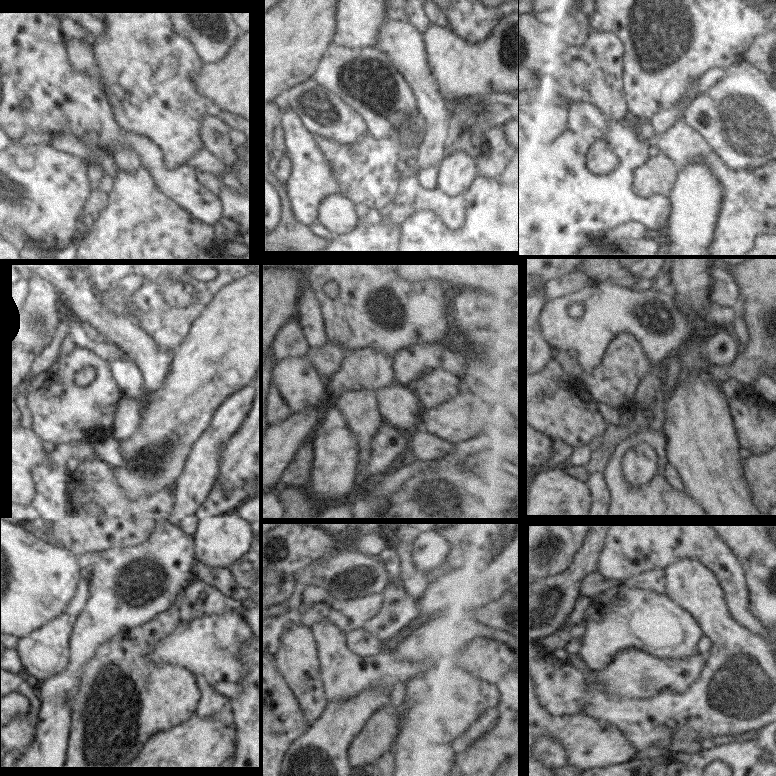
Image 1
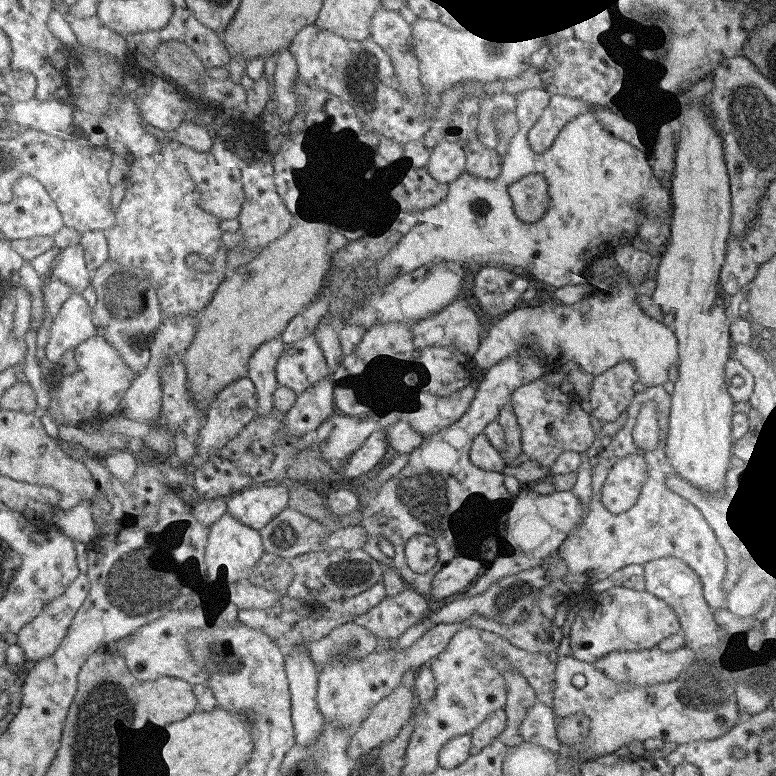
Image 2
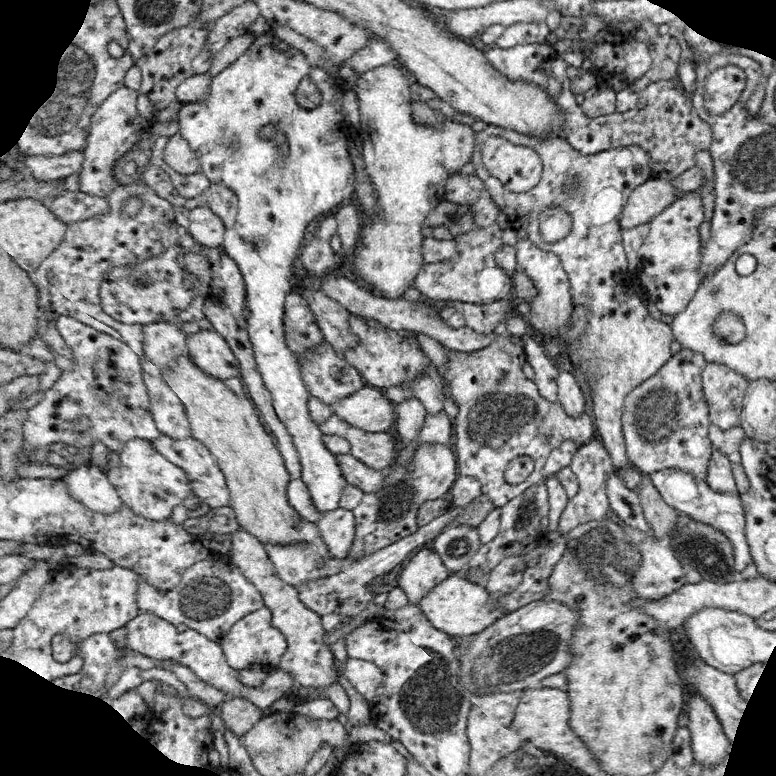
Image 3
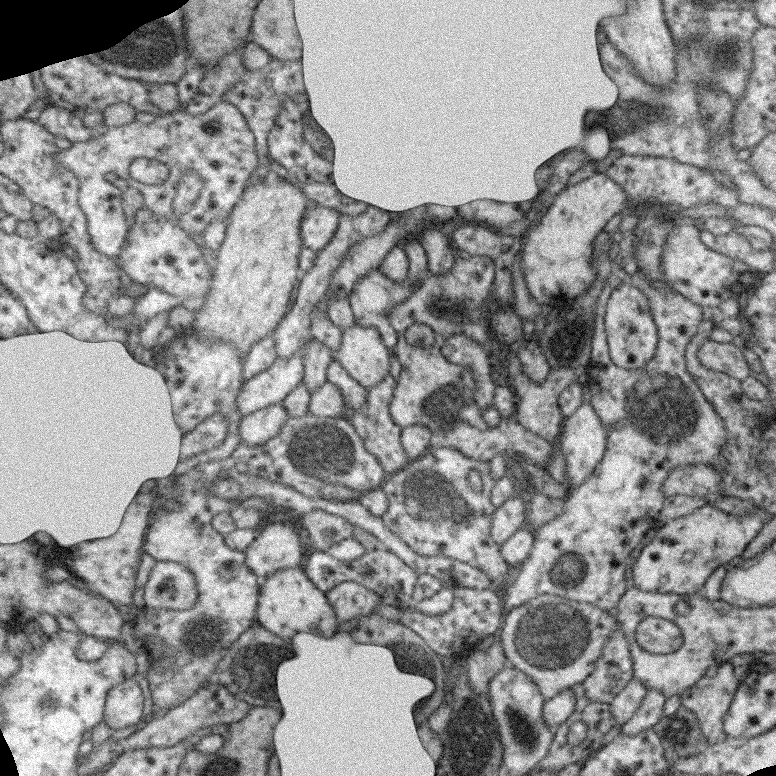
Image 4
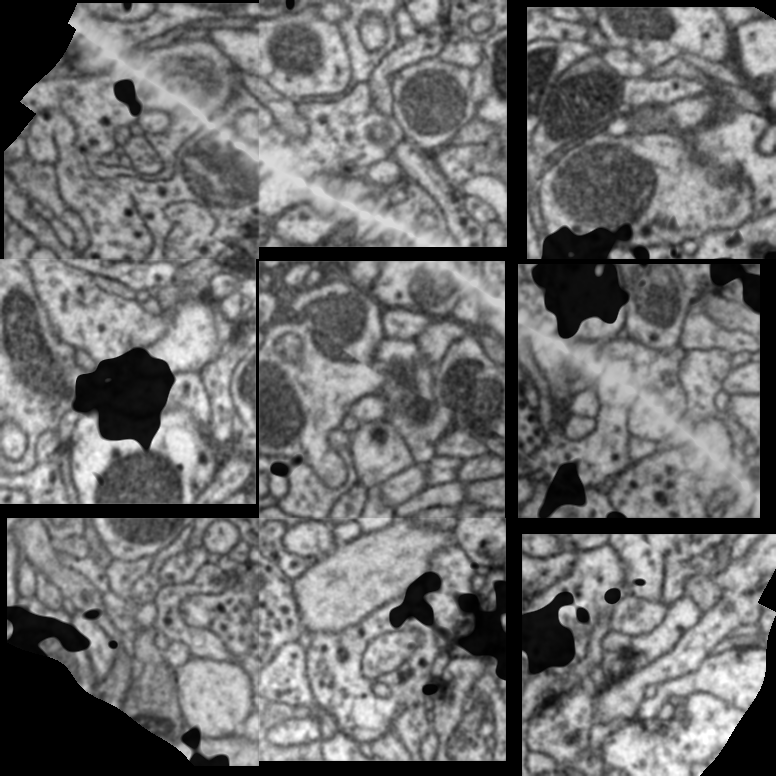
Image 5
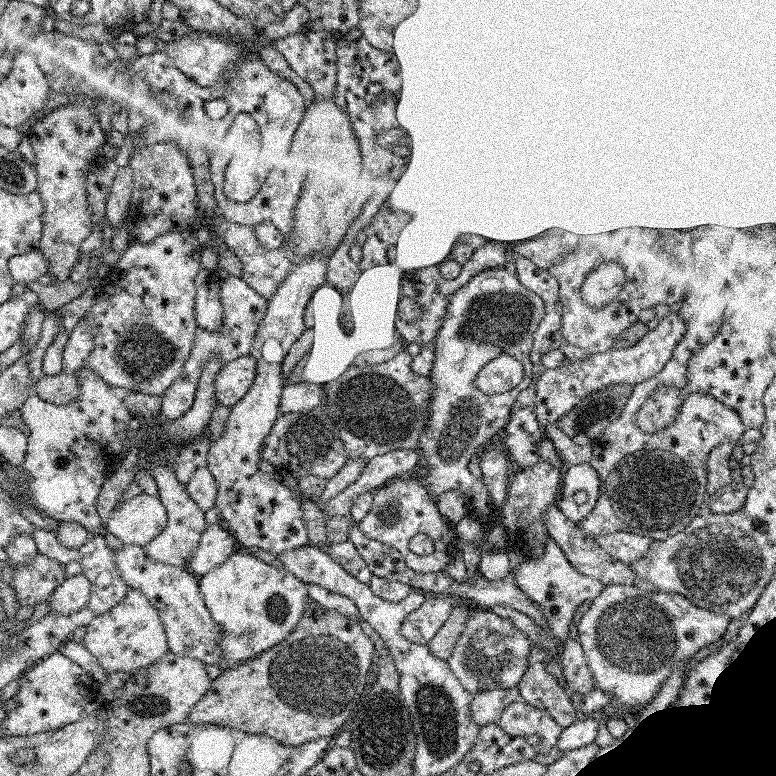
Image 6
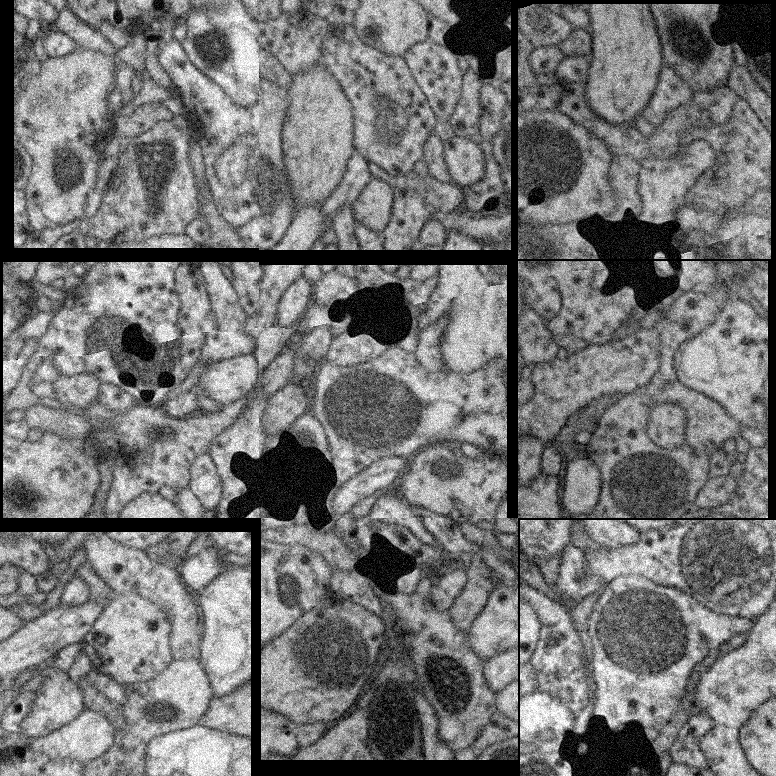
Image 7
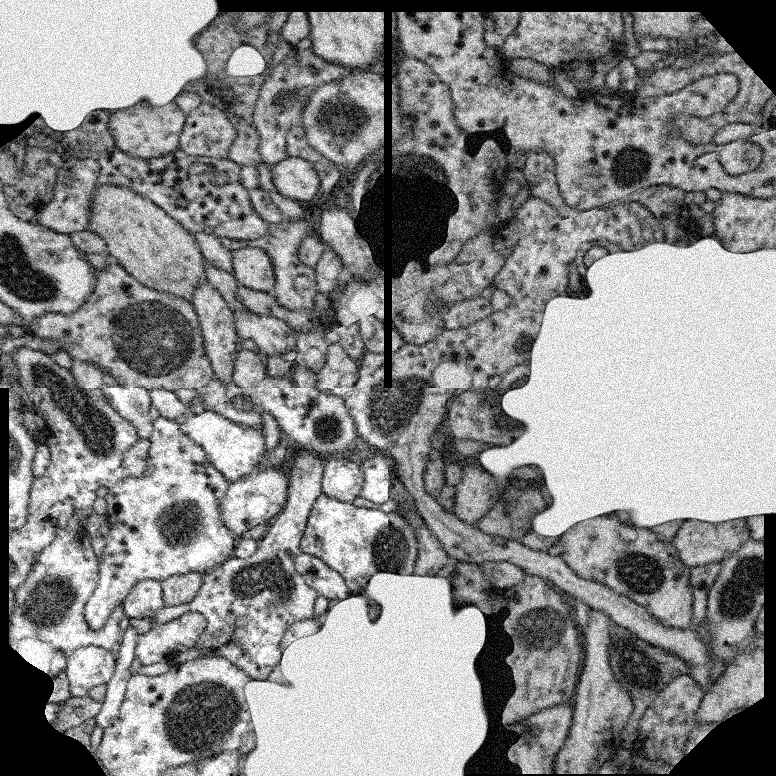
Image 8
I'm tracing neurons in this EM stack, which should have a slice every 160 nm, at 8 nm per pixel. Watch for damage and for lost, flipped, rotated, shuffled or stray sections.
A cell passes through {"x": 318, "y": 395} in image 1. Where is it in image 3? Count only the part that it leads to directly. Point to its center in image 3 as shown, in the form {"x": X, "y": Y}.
{"x": 275, "y": 200}

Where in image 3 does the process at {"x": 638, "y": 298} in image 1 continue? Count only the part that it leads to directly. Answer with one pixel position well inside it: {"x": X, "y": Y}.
{"x": 412, "y": 166}

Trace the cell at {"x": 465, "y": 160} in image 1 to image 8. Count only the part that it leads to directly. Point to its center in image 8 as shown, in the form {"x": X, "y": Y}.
{"x": 296, "y": 179}

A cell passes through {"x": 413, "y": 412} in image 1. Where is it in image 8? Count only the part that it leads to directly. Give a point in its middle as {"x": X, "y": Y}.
{"x": 338, "y": 378}

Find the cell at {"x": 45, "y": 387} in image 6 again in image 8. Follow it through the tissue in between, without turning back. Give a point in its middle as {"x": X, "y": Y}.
{"x": 180, "y": 589}

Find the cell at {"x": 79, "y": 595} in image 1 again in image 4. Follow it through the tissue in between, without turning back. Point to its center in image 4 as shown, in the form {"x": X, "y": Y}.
{"x": 125, "y": 707}

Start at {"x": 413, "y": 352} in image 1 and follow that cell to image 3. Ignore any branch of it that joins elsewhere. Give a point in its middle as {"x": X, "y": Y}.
{"x": 334, "y": 318}

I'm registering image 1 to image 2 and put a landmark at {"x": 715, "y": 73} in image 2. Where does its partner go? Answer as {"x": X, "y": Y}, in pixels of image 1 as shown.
{"x": 711, "y": 75}

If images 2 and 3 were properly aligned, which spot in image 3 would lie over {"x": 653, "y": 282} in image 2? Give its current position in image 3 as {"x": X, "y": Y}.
{"x": 404, "y": 77}

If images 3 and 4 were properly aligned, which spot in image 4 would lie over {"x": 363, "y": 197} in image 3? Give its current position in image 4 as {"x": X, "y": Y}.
{"x": 515, "y": 252}

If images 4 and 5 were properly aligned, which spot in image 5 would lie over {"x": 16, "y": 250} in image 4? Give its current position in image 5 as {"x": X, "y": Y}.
{"x": 558, "y": 762}

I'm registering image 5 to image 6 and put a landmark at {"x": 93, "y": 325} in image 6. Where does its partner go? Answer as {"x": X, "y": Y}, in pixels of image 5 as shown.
{"x": 630, "y": 623}

